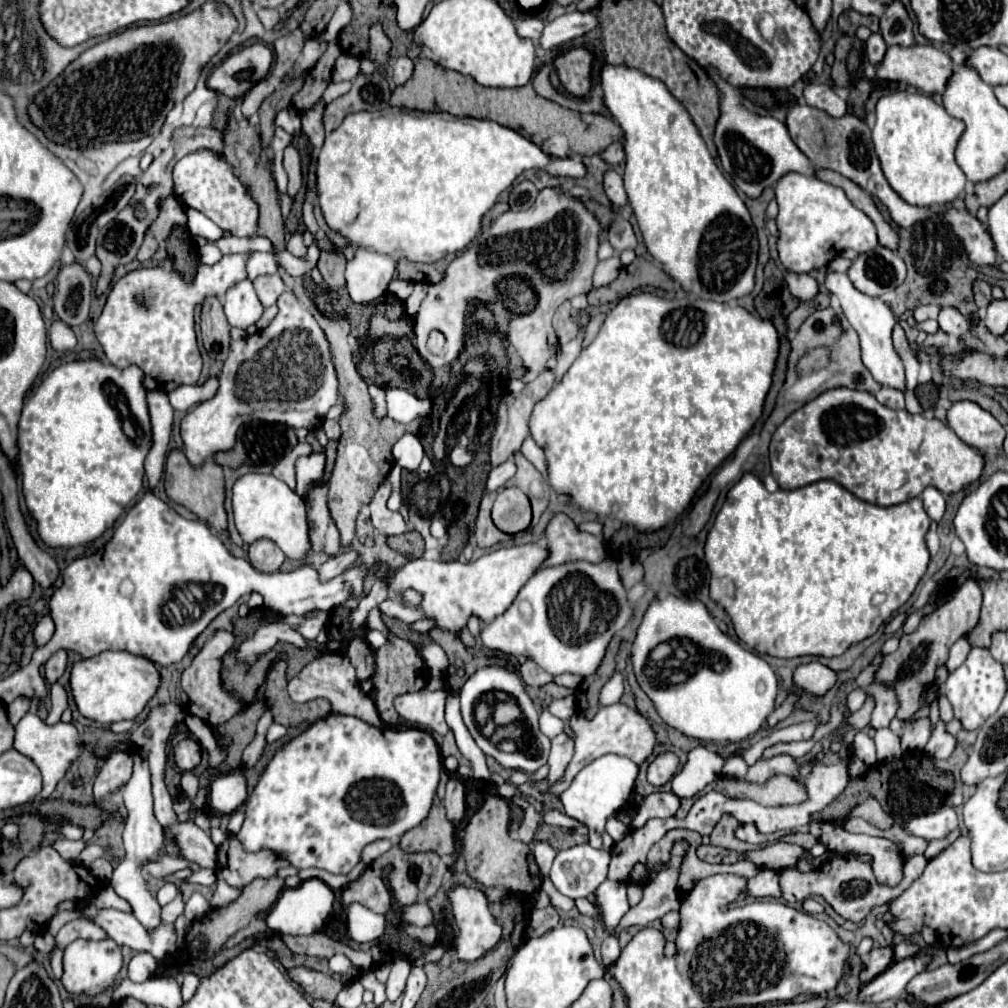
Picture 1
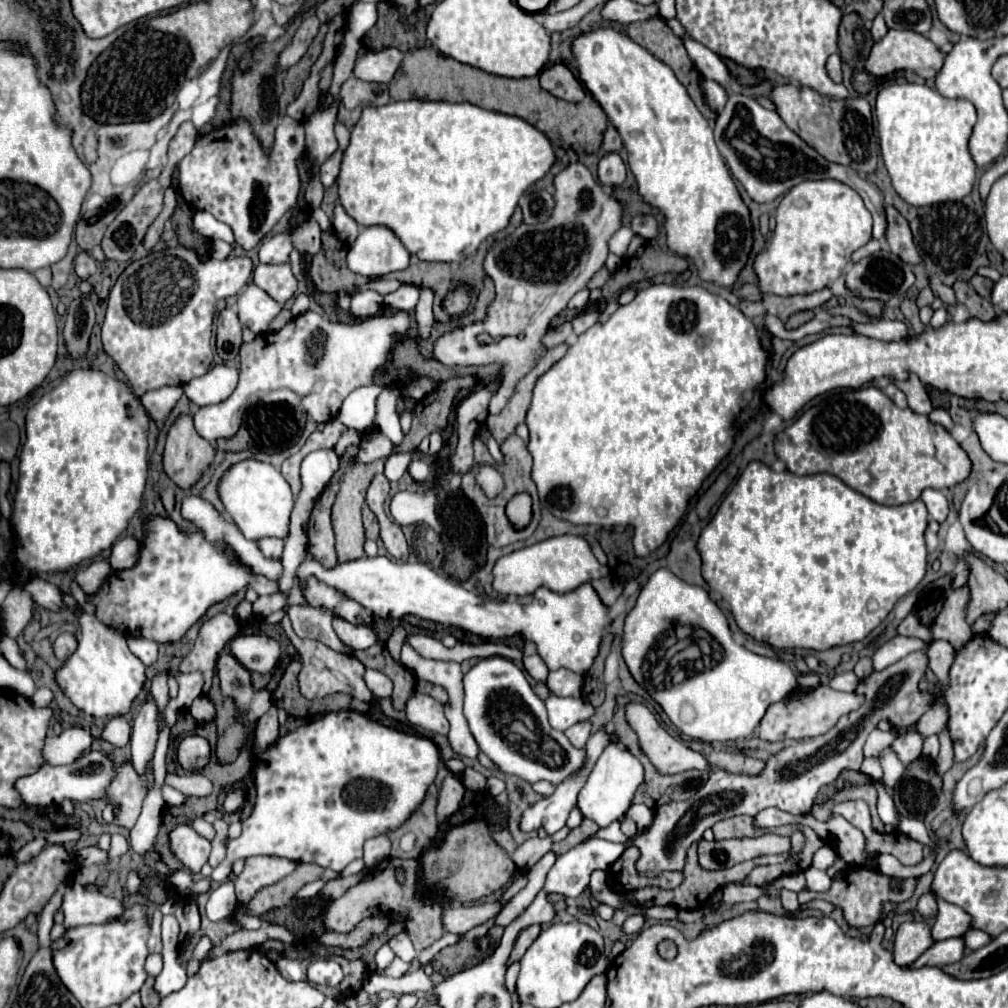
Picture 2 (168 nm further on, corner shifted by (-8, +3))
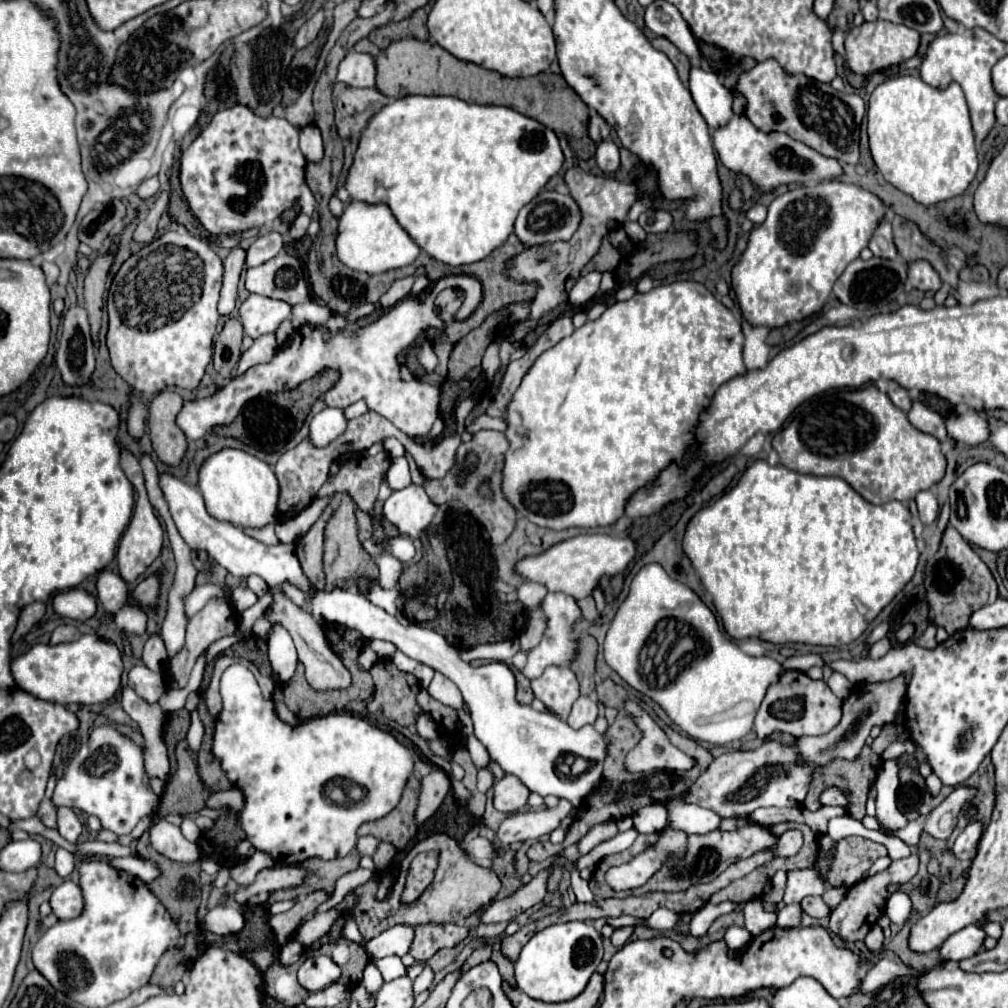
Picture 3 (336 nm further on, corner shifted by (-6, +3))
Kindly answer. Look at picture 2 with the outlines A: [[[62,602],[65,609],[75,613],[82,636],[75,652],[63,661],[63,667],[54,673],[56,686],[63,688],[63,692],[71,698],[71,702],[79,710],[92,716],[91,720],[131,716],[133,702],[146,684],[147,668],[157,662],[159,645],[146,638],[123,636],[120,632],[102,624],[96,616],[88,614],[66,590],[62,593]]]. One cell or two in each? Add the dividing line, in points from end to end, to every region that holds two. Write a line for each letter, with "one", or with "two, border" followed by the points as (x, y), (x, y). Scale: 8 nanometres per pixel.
A: two, border (128, 637), (126, 640), (128, 648), (147, 667)

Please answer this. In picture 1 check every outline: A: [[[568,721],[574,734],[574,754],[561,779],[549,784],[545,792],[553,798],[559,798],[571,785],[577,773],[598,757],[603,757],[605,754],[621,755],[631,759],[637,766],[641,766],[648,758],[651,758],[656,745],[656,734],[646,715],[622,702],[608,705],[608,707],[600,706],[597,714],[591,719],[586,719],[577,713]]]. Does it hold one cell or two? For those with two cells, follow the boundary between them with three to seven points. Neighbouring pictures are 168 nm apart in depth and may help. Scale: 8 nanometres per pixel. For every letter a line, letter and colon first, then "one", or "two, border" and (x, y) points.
A: one

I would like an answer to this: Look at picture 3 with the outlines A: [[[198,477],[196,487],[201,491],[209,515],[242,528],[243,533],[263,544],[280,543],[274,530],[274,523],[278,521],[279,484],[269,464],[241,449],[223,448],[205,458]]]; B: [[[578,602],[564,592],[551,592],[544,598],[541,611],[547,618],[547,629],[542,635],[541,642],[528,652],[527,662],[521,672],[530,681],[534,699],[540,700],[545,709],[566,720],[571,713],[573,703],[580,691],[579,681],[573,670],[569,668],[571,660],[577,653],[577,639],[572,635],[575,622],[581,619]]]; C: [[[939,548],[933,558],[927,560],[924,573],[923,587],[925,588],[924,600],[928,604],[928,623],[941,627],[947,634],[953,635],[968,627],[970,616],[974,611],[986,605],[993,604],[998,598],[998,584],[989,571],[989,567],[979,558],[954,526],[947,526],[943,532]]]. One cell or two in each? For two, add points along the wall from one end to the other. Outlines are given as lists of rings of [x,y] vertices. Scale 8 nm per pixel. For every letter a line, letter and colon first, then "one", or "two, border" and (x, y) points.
A: two, border (273, 523), (269, 522), (264, 526), (245, 527), (243, 529)
B: two, border (568, 667), (564, 665), (549, 665), (530, 681)
C: one

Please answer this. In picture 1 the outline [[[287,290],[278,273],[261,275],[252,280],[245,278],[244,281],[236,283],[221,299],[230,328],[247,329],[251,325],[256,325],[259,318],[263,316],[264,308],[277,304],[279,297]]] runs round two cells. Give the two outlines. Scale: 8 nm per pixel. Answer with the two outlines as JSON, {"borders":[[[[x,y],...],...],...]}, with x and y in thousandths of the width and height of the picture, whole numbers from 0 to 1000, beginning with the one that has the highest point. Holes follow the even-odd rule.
{"borders":[[[[276,271],[253,275],[250,280],[255,296],[261,302],[261,306],[275,302],[280,291],[286,288]]],[[[246,276],[229,285],[219,300],[228,325],[245,326],[254,322],[261,313],[261,302],[255,296],[250,278]]]]}

